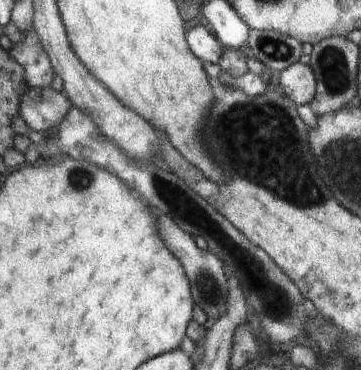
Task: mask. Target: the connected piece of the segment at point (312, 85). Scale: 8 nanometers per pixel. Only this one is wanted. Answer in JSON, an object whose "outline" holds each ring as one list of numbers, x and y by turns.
{"outline":[[299,61,282,71,280,85,283,93,296,105,306,105,316,95,316,77,309,65]]}

